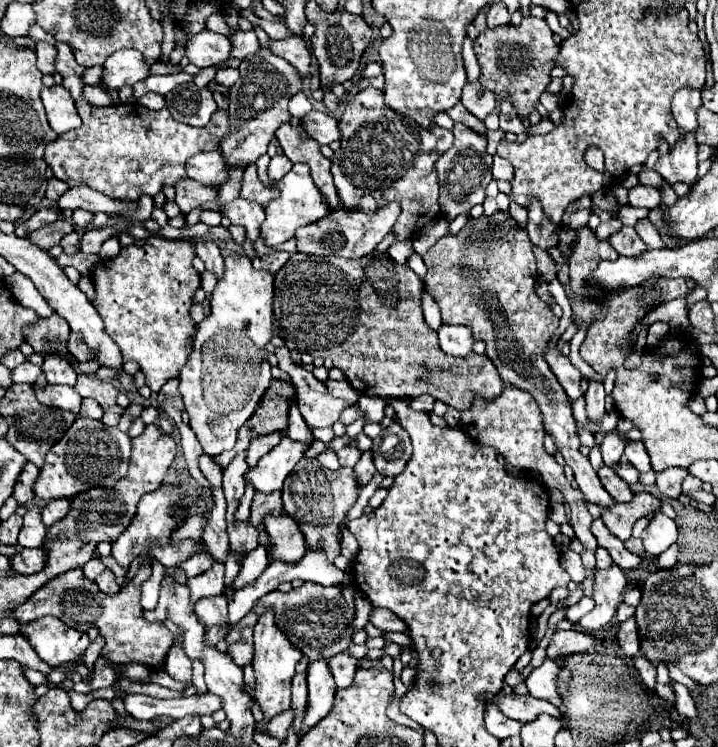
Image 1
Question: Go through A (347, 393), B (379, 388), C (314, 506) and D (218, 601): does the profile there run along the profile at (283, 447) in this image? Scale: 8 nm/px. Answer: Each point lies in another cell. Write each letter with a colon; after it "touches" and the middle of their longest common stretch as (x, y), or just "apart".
A: apart
B: apart
C: touches (291, 471)
D: apart

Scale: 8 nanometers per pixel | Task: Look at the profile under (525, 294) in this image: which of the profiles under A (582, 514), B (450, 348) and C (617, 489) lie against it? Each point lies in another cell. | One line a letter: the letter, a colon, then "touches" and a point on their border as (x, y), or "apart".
A: touches (535, 402)
B: touches (465, 326)
C: touches (605, 488)

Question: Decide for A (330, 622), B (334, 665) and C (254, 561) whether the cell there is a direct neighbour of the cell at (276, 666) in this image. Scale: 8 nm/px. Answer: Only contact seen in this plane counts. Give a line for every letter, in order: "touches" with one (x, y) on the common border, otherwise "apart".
A: touches (282, 630)
B: apart
C: apart

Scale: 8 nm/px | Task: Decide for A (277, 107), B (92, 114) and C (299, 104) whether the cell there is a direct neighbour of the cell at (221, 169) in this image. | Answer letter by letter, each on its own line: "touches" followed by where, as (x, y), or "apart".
A: touches (223, 158)
B: touches (193, 155)
C: apart

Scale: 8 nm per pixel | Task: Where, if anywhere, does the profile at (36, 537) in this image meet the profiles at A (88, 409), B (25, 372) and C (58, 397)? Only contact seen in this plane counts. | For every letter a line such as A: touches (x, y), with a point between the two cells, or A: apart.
A: apart
B: apart
C: apart

